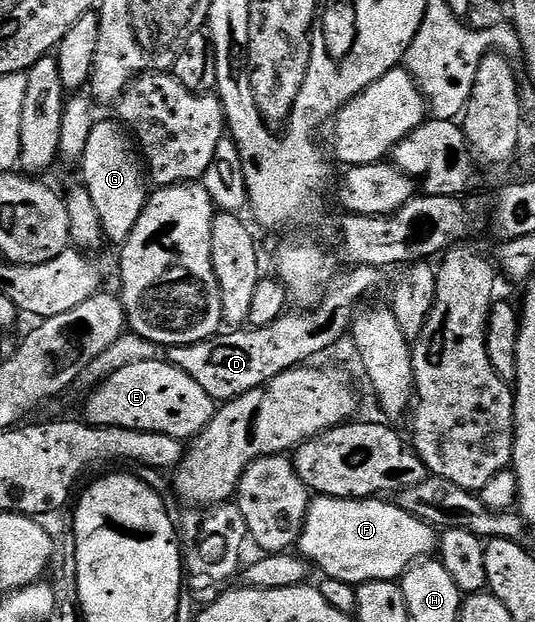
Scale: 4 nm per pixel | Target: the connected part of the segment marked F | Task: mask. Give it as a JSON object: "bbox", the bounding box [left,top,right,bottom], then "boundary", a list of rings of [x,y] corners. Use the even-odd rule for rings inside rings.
{"bbox":[298,495,438,586],"boundary":[[[317,495],[308,508],[304,528],[298,541],[299,555],[309,564],[324,571],[323,575],[355,586],[371,580],[399,581],[413,564],[431,557],[438,548],[438,532],[413,512],[407,512],[399,503],[387,504],[384,498],[366,500],[339,500],[333,496]]]}

